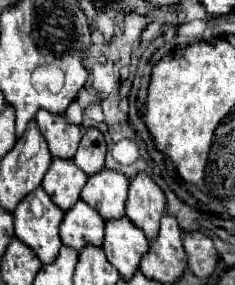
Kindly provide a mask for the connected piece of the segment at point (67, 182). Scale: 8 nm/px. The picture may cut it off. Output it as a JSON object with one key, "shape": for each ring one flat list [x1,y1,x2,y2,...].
{"shape":[[53,159,41,187,61,211,69,211,79,201,85,181,87,177,83,177,73,161,67,163,67,159]]}

